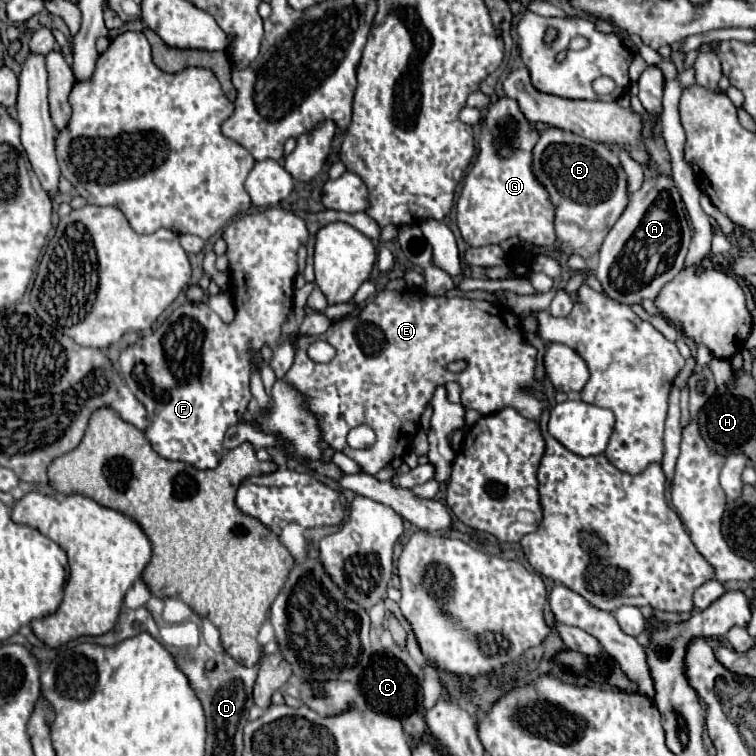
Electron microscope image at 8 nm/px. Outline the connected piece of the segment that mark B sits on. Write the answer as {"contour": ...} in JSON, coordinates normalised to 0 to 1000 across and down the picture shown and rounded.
{"contour":[[[722,171],[706,194],[706,229],[735,271],[738,329],[746,337],[765,335],[783,343],[831,271],[828,229],[817,205],[796,189],[770,184],[754,173]]]}

